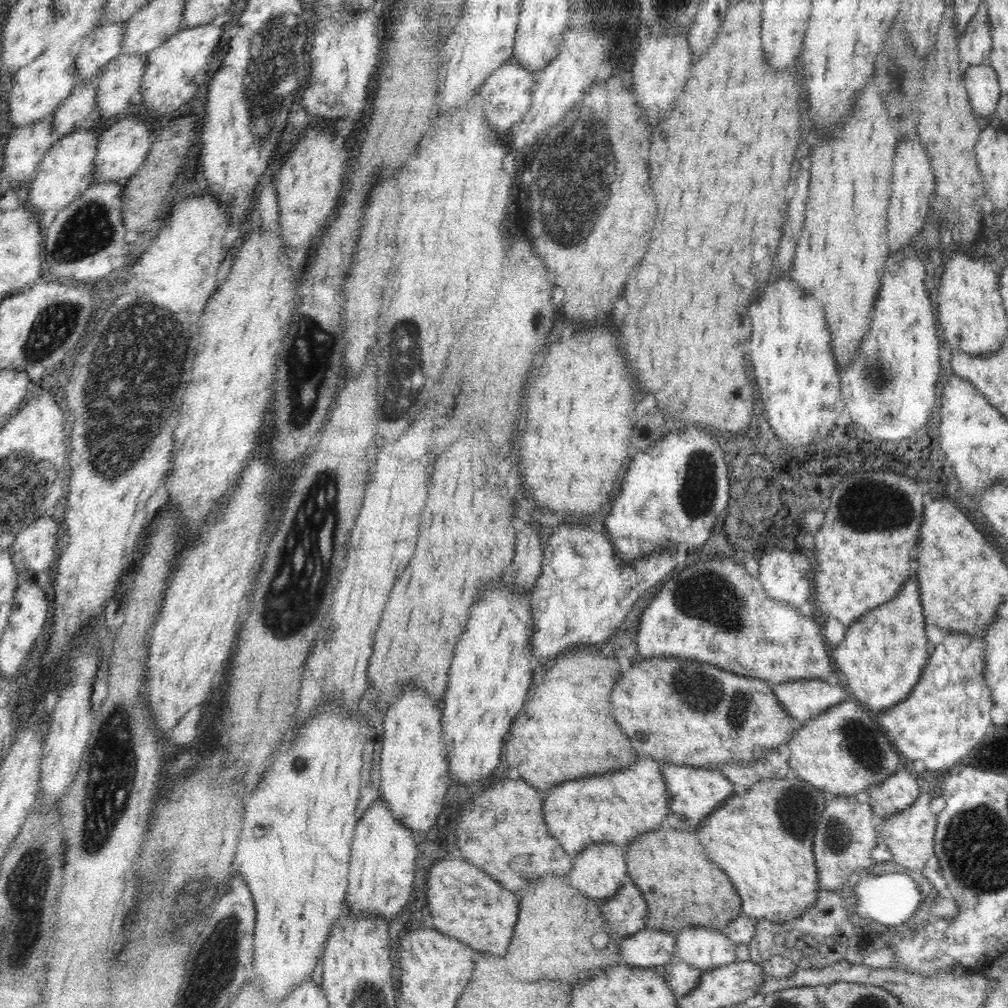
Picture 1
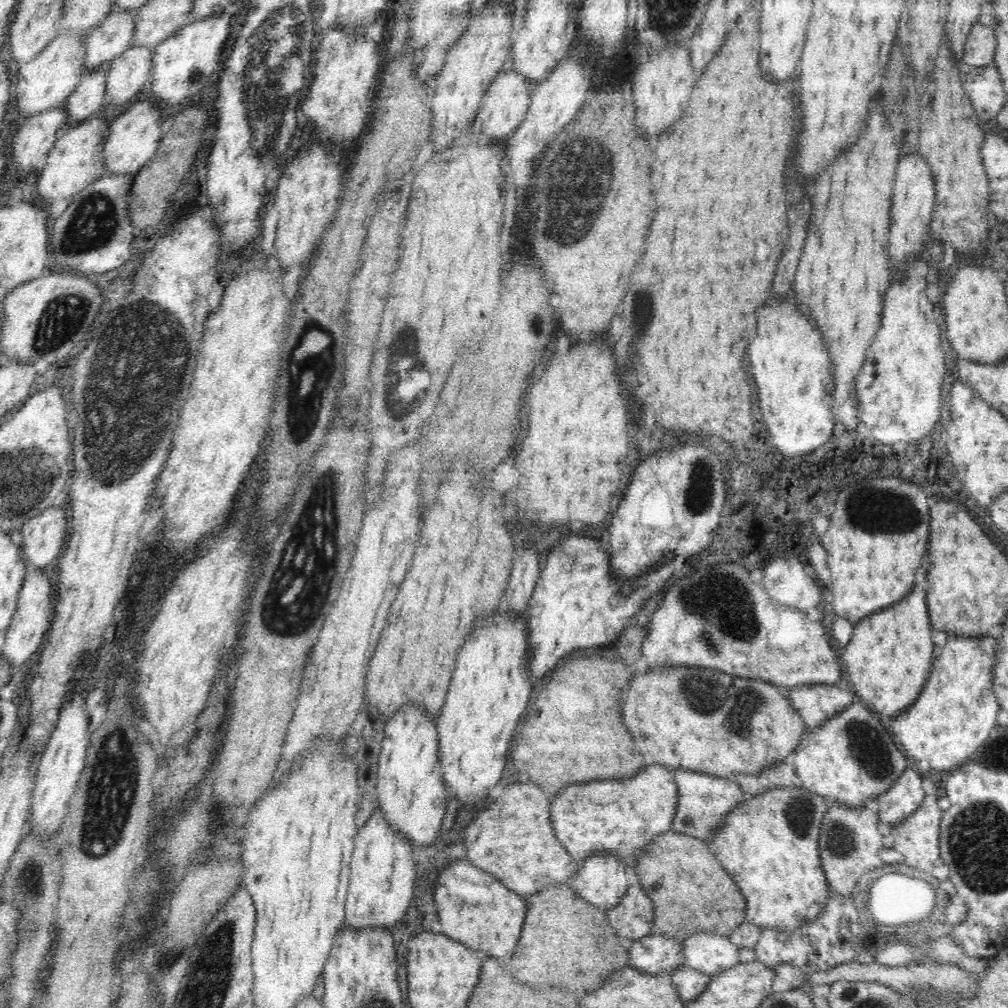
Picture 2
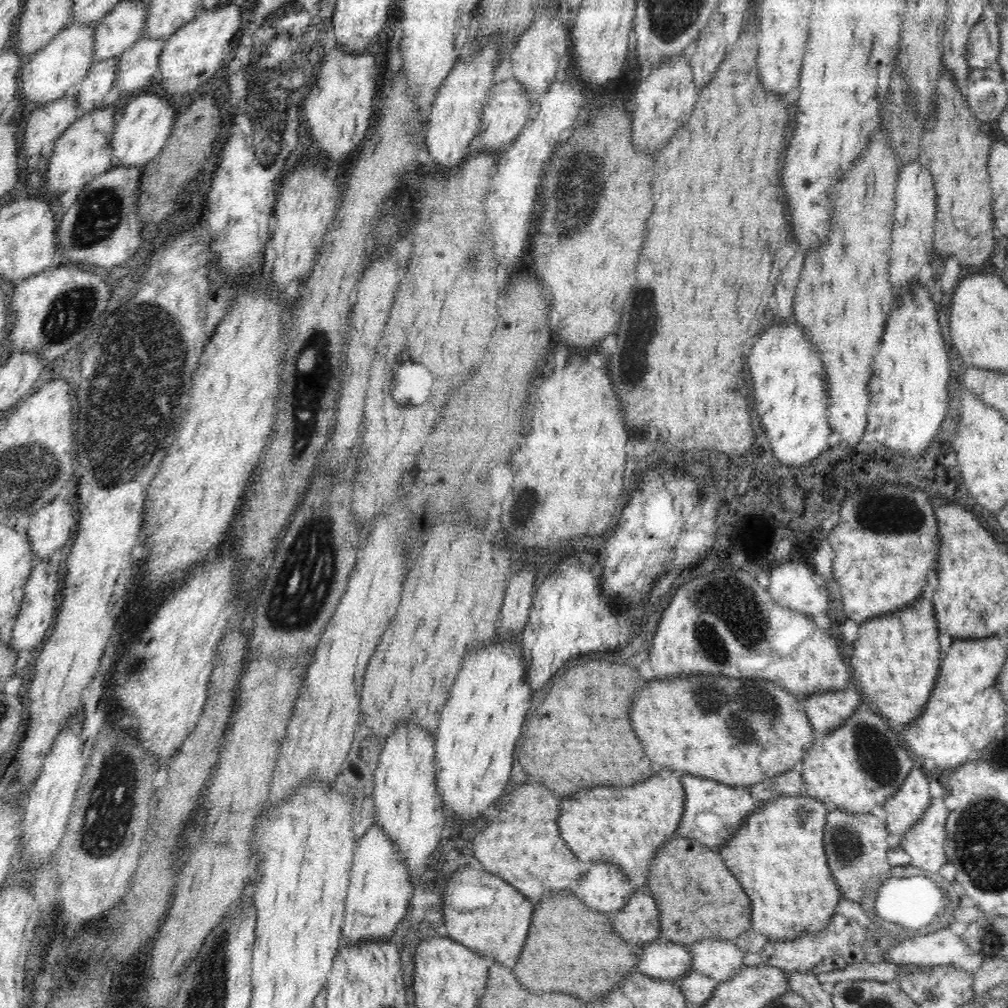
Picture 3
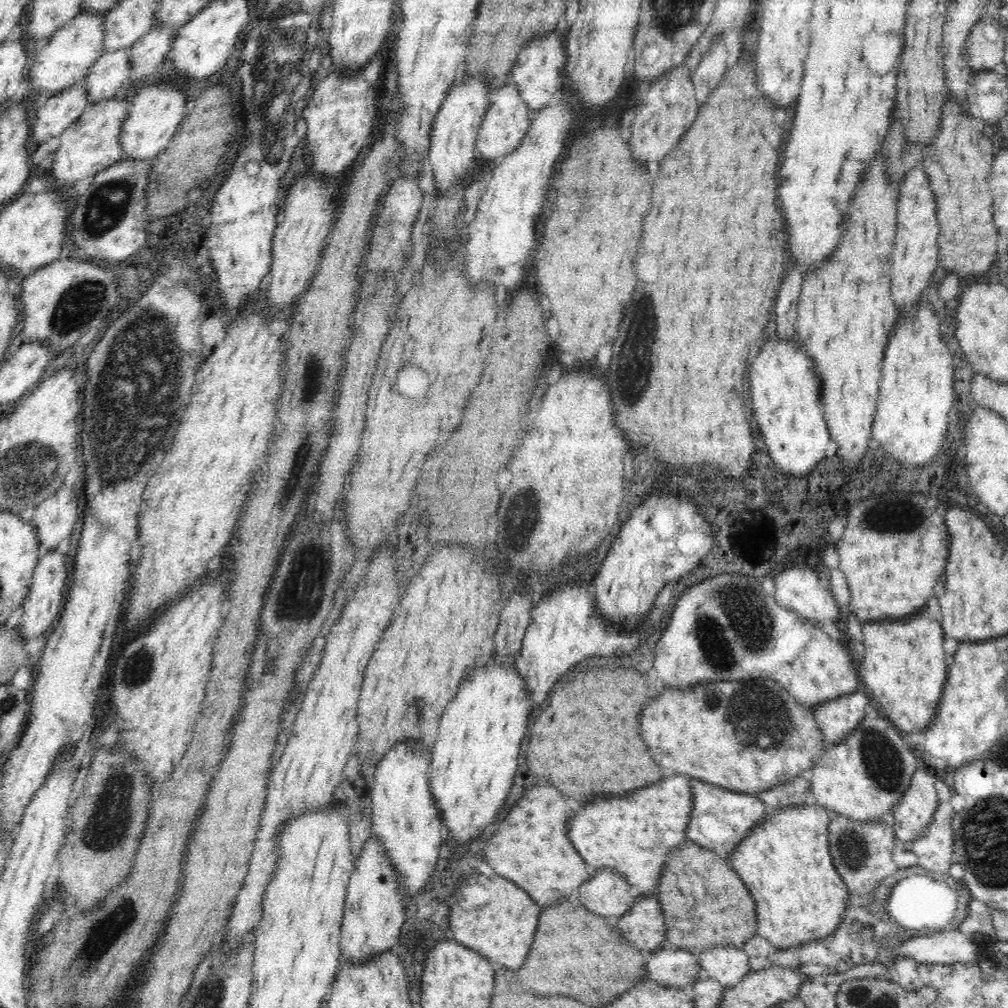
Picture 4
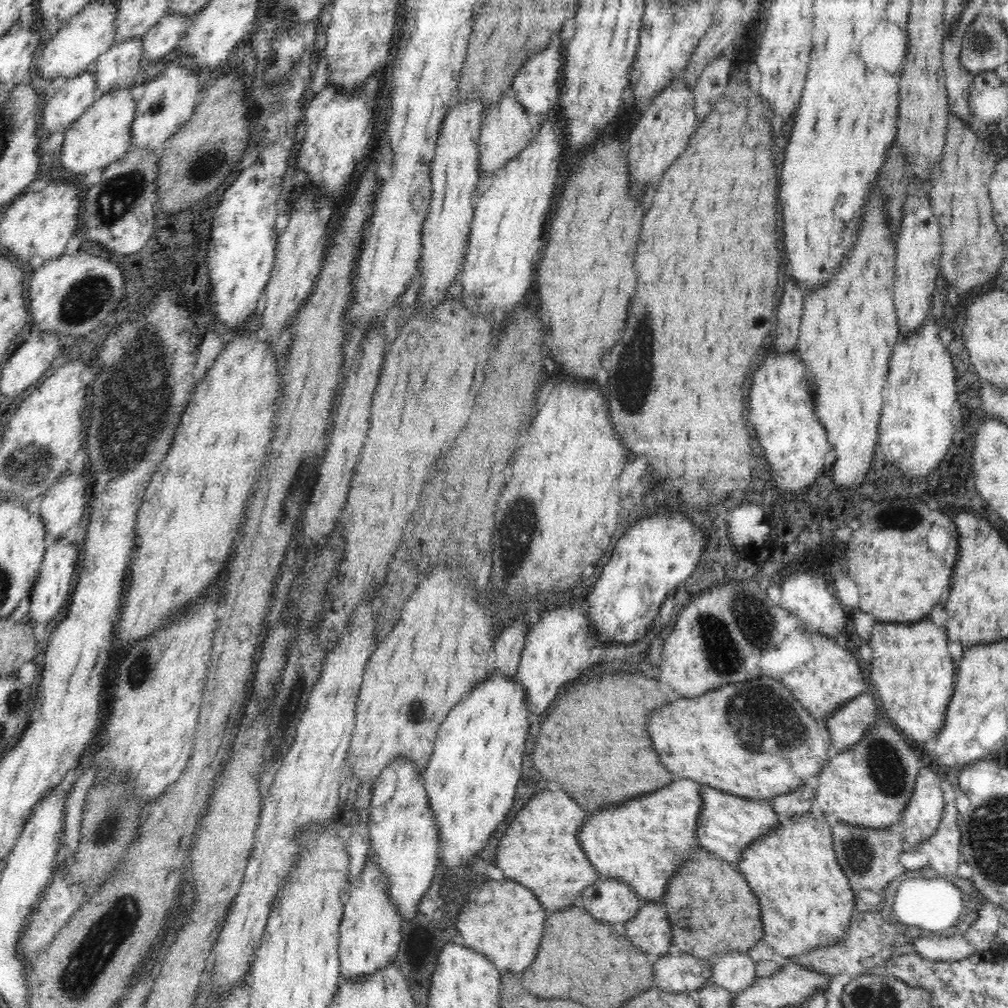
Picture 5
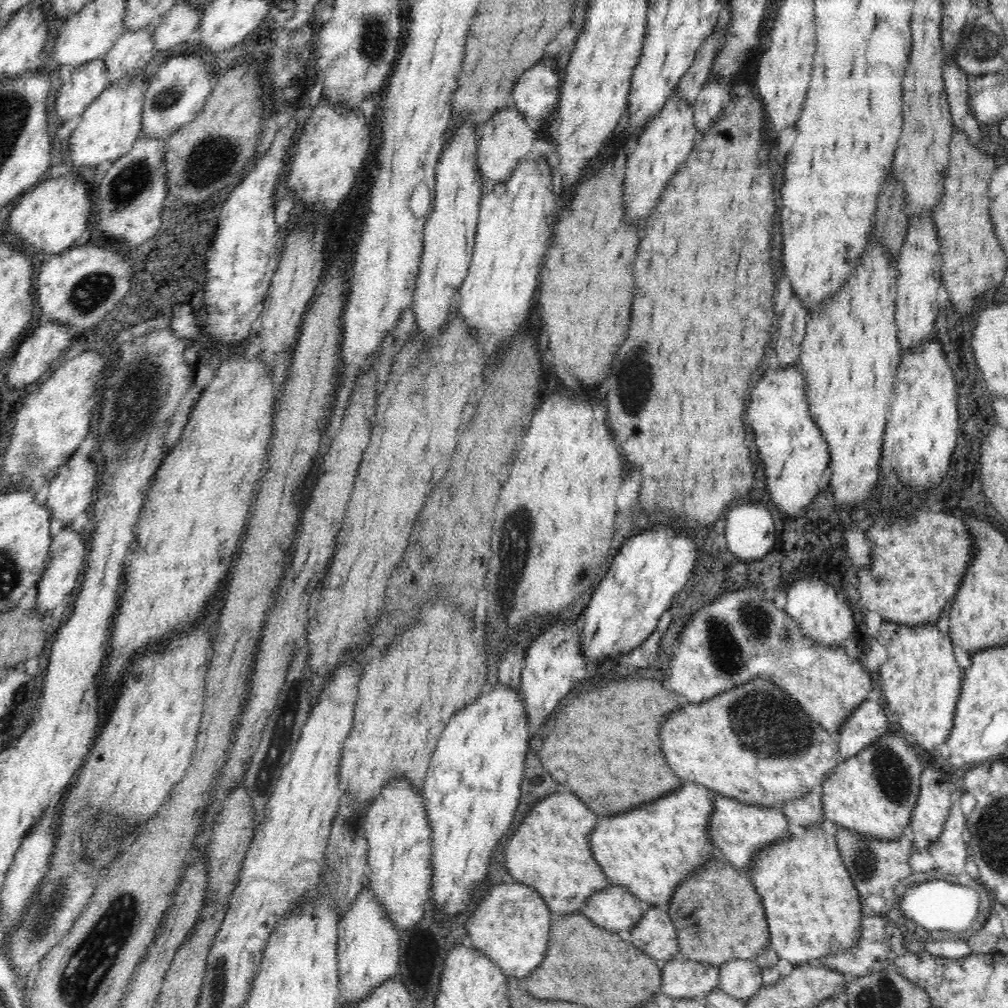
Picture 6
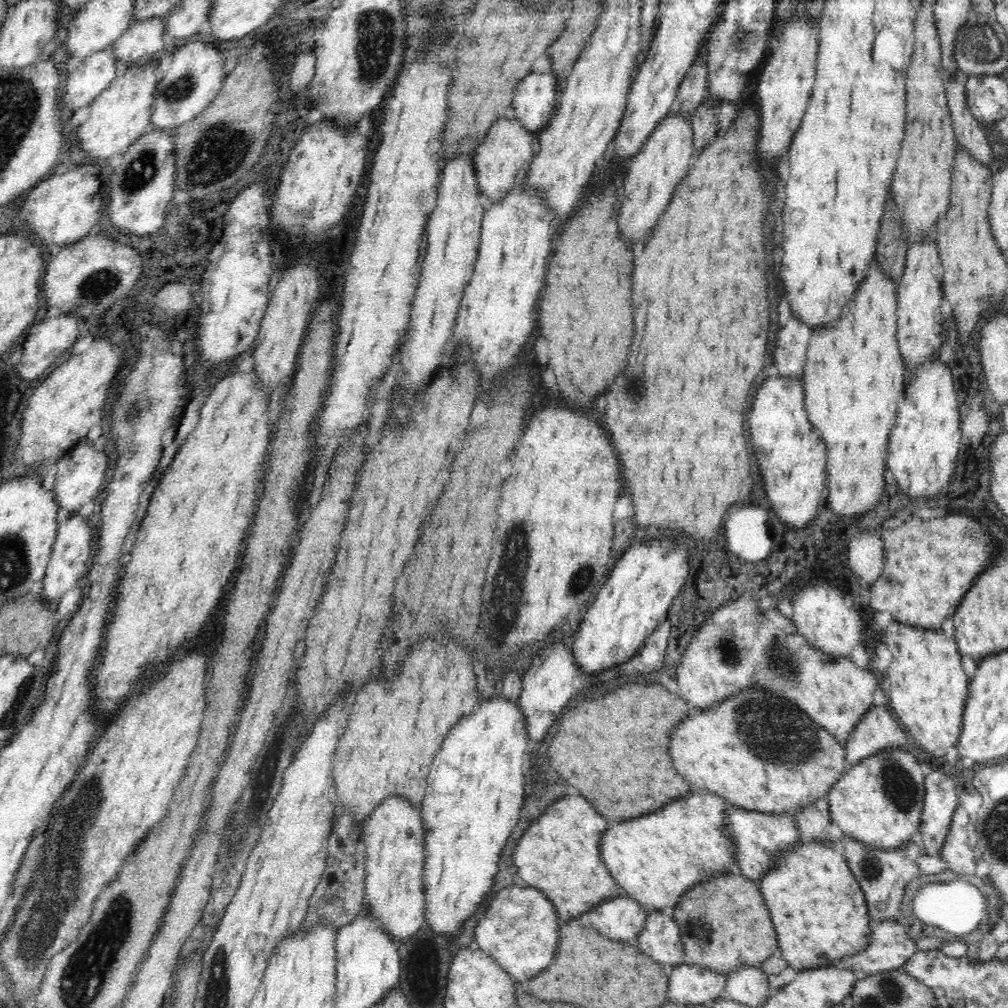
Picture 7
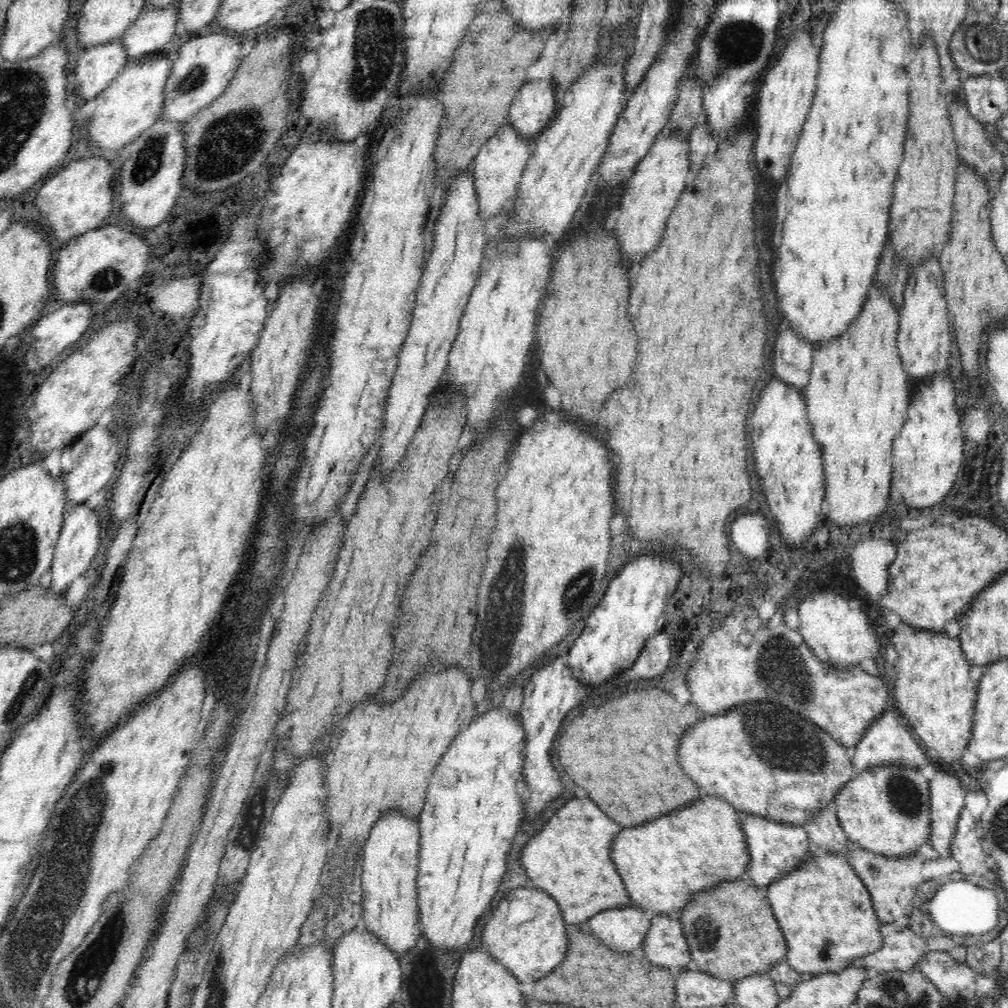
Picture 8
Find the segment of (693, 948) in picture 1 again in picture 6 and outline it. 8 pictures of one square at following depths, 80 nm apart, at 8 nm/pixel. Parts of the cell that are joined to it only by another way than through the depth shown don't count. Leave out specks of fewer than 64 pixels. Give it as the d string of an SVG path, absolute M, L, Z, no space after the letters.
M730 959L718 969L719 987L744 1004L763 985L761 967L753 959Z

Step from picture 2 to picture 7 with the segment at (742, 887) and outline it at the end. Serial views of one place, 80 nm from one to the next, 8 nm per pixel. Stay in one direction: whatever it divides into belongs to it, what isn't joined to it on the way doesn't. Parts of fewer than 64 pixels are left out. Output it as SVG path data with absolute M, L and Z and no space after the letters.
M822 839L807 843L800 842L796 843L796 846L792 846L792 848L788 848L784 854L778 854L776 859L778 859L778 864L775 864L770 870L767 870L764 873L764 876L759 880L758 885L760 887L760 892L765 898L765 903L767 904L772 923L774 923L776 935L778 935L777 945L779 946L779 951L781 952L783 959L788 962L789 966L796 971L826 967L830 966L830 961L835 961L839 958L860 952L867 945L870 934L872 934L870 933L870 919L872 918L870 918L870 915L868 914L867 898L865 897L864 891L861 889L859 882L853 877L852 871L846 863L846 858L840 847L837 847L832 841L824 841Z

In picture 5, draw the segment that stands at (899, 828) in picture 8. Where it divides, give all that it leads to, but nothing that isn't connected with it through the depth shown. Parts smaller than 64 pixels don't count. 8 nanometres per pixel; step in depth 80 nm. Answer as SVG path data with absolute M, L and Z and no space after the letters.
M883 718L876 719L853 747L834 754L829 758L827 765L822 767L817 774L818 792L815 798L823 814L833 822L840 821L852 826L872 829L888 828L899 824L902 820L904 808L908 806L909 799L912 798L914 785L918 778L917 772L922 764L923 762L913 747L906 743L904 737L892 725L889 725Z

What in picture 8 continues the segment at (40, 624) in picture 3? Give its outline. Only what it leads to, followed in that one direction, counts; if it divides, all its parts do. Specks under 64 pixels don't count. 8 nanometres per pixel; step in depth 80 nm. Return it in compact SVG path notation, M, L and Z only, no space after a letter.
M84 502L72 506L68 516L64 518L60 536L55 546L53 561L50 572L52 572L52 583L49 586L54 594L66 593L70 584L78 576L88 574L88 569L92 566L92 560L98 552L100 546L100 525L98 524L98 513L86 507Z

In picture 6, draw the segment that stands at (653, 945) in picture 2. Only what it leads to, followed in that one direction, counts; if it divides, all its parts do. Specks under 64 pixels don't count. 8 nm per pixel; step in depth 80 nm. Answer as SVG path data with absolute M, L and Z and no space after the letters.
M670 959L661 964L660 992L675 999L703 1001L708 993L719 986L719 969L714 965Z

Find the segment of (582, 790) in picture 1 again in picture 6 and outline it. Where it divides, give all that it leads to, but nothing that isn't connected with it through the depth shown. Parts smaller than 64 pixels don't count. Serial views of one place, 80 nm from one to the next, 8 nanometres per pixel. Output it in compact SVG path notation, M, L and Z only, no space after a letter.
M682 782L682 786L656 802L642 804L630 812L600 818L589 835L593 857L601 866L610 884L622 886L632 895L645 902L646 906L669 904L676 886L694 869L712 860L725 860L724 854L714 849L707 832L710 818L714 814L714 794L705 786Z

